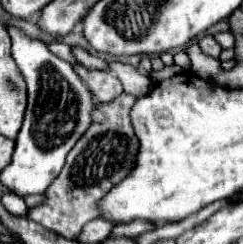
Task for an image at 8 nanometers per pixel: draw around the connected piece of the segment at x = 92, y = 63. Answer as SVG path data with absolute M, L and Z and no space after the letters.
M74 47L72 51L74 51L74 55L78 57L78 61L82 61L84 67L88 67L88 69L98 69L98 71L106 71L108 69L108 63L106 63L104 59L94 57L94 55L86 53L86 51L80 49L80 47Z

